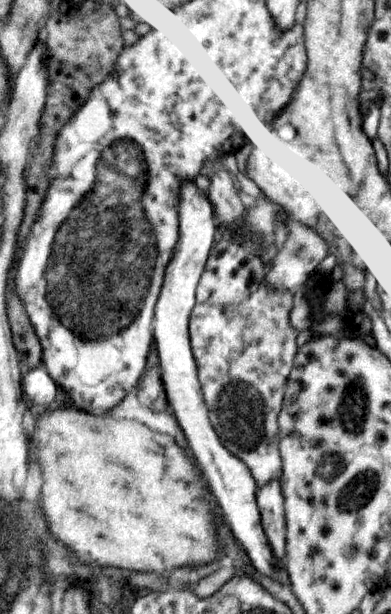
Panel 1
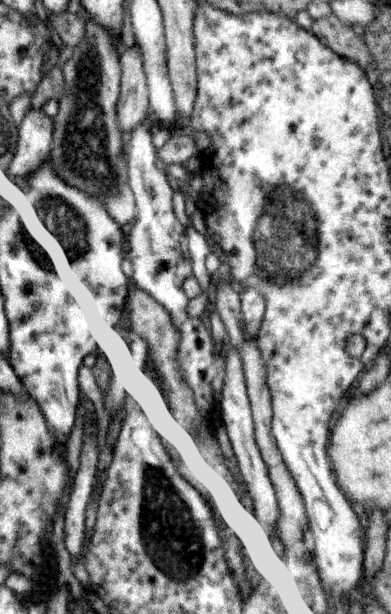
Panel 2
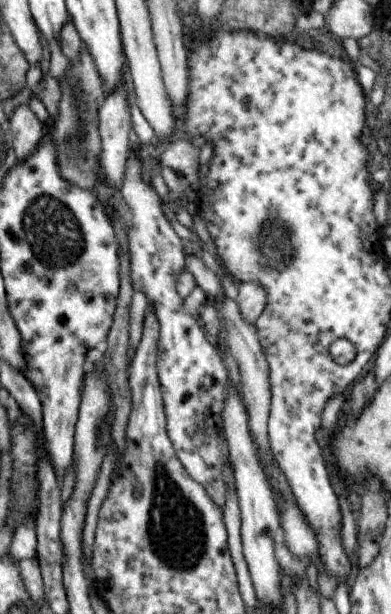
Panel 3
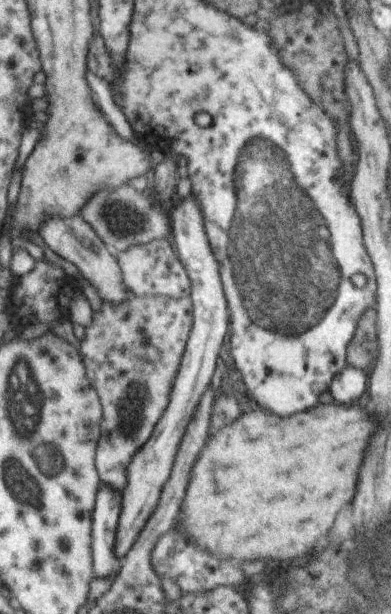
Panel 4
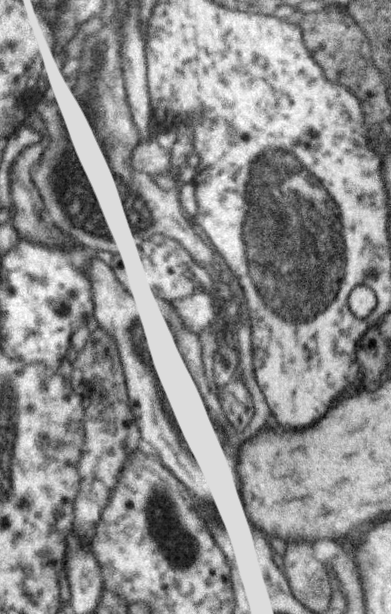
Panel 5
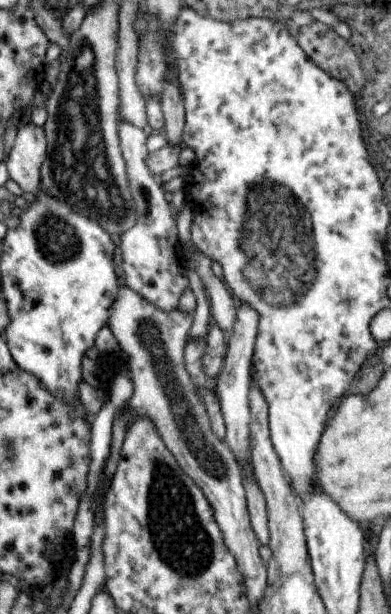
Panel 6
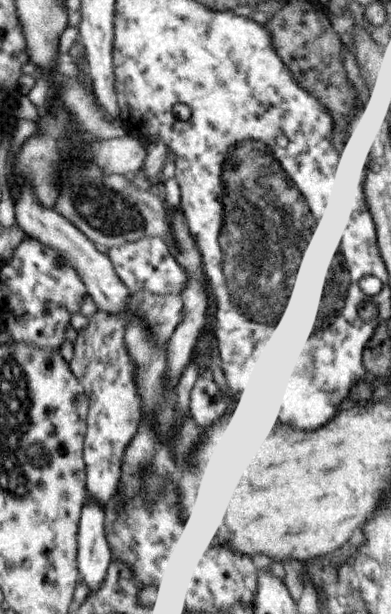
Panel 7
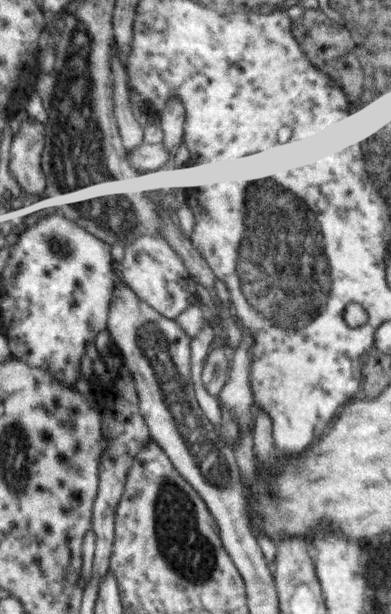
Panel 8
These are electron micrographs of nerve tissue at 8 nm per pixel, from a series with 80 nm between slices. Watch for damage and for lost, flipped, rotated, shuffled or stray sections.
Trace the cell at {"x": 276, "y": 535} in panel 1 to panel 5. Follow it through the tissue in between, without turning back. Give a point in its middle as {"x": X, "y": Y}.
{"x": 85, "y": 577}

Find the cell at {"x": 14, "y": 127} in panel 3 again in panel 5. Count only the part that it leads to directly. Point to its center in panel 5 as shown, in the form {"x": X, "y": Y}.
{"x": 28, "y": 223}

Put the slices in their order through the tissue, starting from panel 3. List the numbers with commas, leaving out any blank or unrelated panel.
3, 2, 6, 8, 5, 7, 4, 1

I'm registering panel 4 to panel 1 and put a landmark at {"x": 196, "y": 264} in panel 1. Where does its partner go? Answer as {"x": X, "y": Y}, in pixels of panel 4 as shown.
{"x": 189, "y": 260}

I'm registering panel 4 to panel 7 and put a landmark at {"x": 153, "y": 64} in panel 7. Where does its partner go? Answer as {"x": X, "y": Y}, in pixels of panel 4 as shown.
{"x": 172, "y": 71}

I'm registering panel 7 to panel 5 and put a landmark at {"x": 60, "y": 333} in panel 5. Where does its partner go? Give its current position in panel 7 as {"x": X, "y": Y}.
{"x": 61, "y": 324}

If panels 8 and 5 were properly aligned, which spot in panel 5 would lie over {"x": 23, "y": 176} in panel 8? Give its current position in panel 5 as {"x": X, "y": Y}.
{"x": 12, "y": 187}

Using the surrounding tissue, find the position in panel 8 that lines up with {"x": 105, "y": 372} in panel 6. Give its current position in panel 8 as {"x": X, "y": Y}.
{"x": 108, "y": 380}

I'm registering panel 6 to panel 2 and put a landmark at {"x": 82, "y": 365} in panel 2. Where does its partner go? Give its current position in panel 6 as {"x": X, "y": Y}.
{"x": 88, "y": 360}

